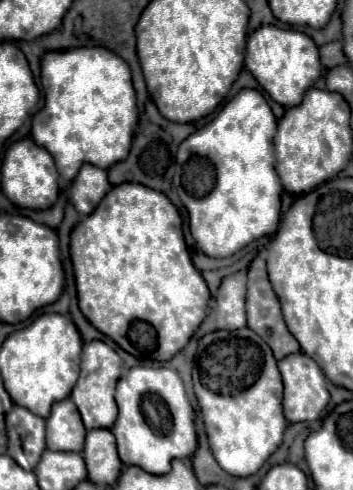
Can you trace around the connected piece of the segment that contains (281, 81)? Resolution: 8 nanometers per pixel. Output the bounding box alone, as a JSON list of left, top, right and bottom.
[245,26,321,108]

